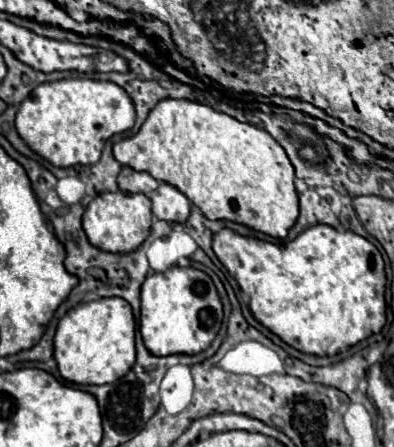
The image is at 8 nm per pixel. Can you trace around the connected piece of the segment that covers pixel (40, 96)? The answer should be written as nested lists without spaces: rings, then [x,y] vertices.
[[[64,78],[40,84],[30,92],[16,112],[16,130],[36,154],[54,166],[68,168],[74,164],[96,164],[104,142],[116,132],[130,130],[134,120],[134,104],[118,84],[90,78]]]

